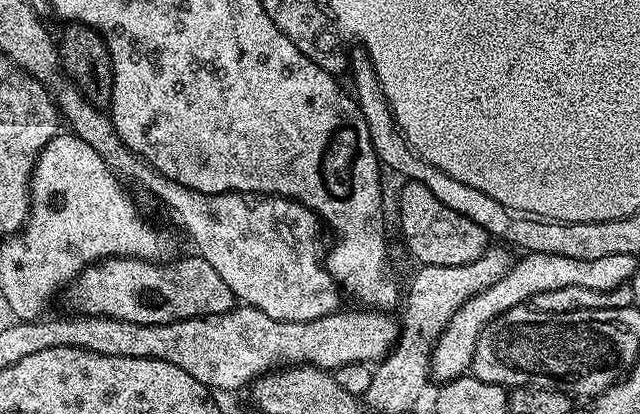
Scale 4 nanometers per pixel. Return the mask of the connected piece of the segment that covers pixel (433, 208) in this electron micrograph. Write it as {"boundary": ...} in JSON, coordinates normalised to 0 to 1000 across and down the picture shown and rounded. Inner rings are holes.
{"boundary":[[[641,435],[628,442],[631,449],[623,459],[623,551],[630,560],[630,580],[638,604],[650,623],[650,635],[663,643],[706,643],[708,638],[733,638],[745,628],[761,606],[764,568],[752,541],[742,541],[733,531],[733,522],[720,522],[720,512],[708,512],[708,502],[698,502],[661,440]]]}

